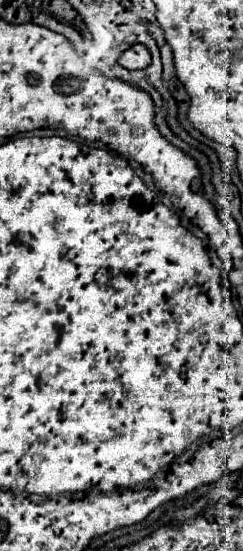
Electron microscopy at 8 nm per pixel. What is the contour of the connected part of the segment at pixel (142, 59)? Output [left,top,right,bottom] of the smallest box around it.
[119,43,151,69]

